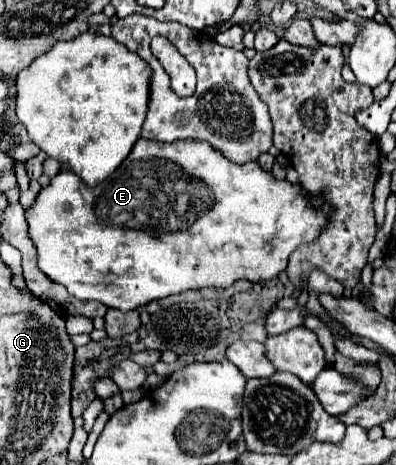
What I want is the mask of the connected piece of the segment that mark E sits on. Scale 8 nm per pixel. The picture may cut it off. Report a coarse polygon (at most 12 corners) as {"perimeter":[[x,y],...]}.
{"perimeter":[[138,139],[26,211],[38,267],[118,311],[264,283],[330,203]]}

